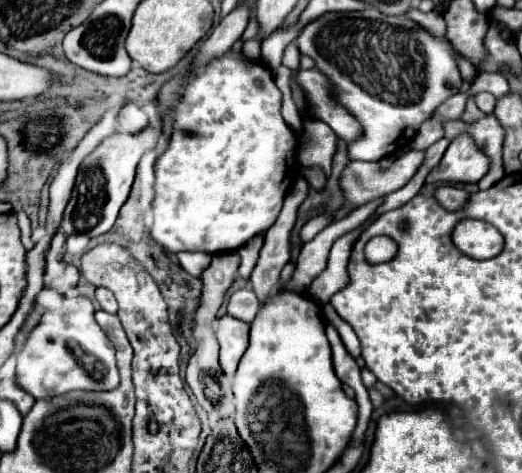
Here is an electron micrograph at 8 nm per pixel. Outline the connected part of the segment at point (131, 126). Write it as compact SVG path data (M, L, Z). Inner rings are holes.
M126 104L120 110L122 118L118 118L118 130L120 132L128 132L128 134L138 134L140 130L144 130L144 126L148 126L148 116L134 104Z

